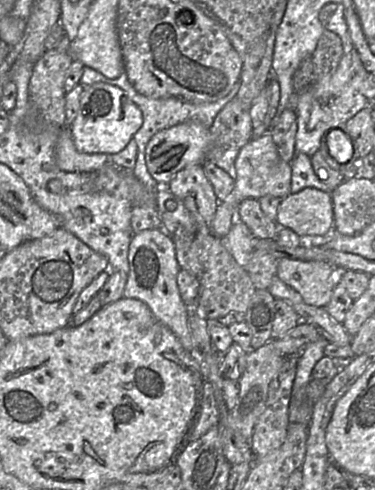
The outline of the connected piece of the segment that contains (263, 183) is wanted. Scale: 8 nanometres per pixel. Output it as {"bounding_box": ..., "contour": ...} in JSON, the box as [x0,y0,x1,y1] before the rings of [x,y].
{"bounding_box":[210,133,291,239],"contour":[[[270,133],[253,137],[239,149],[235,160],[236,178],[232,192],[223,202],[219,202],[211,221],[210,232],[218,239],[226,236],[237,221],[237,208],[246,198],[259,199],[271,195],[280,199],[291,194],[291,163],[285,162],[278,154],[277,147]]]}

